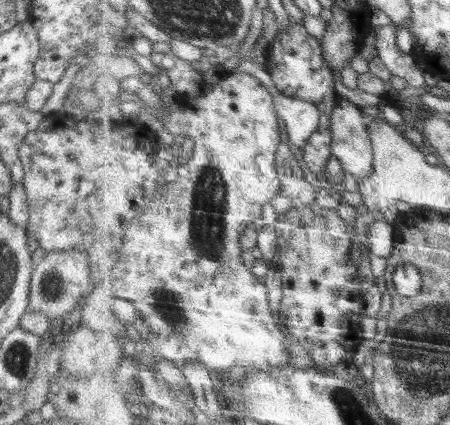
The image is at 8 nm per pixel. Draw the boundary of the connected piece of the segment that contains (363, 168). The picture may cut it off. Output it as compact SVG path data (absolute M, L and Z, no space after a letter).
M343 99L333 113L334 155L342 163L343 169L362 181L375 170L375 147L369 131L370 124L364 119L362 107L348 99Z

